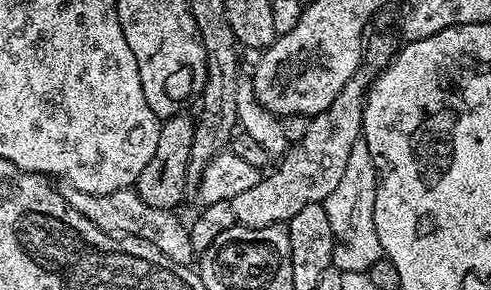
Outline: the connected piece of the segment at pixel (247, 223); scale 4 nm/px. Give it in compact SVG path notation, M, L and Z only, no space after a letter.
M373 33L365 38L358 70L344 87L340 87L340 95L336 95L324 111L310 118L304 139L293 142L277 162L278 169L271 168L266 174L271 173L267 177L265 174L252 191L240 191L240 195L229 201L237 224L253 229L282 225L290 222L304 207L323 204L326 197L336 191L340 178L344 176L344 166L348 164L348 154L362 135L366 95L400 48L397 36Z

